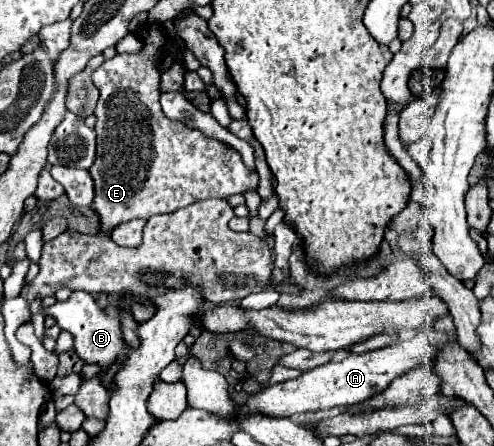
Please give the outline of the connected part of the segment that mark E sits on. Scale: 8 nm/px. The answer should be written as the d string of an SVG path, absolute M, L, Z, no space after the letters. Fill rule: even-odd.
M158 24L144 26L138 36L144 42L142 52L138 54L116 54L112 60L106 60L94 74L92 82L100 90L100 100L94 116L98 118L96 130L96 162L92 164L94 180L94 202L92 210L98 214L100 232L116 228L122 222L144 218L148 220L154 214L170 214L188 204L206 200L206 198L228 198L232 194L246 194L248 190L258 190L258 172L244 166L236 150L226 148L226 144L204 136L200 130L186 126L180 120L170 120L164 116L160 106L160 72L154 68L156 60L164 54L166 36Z

